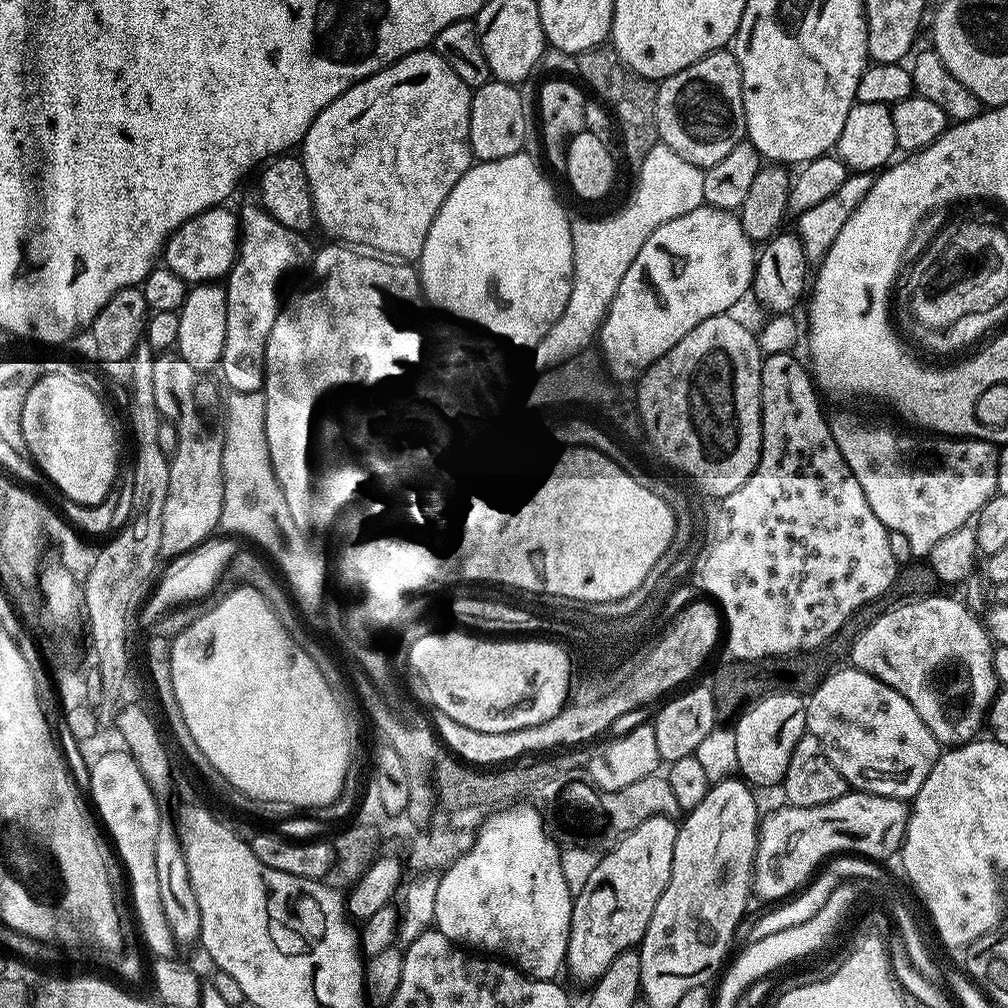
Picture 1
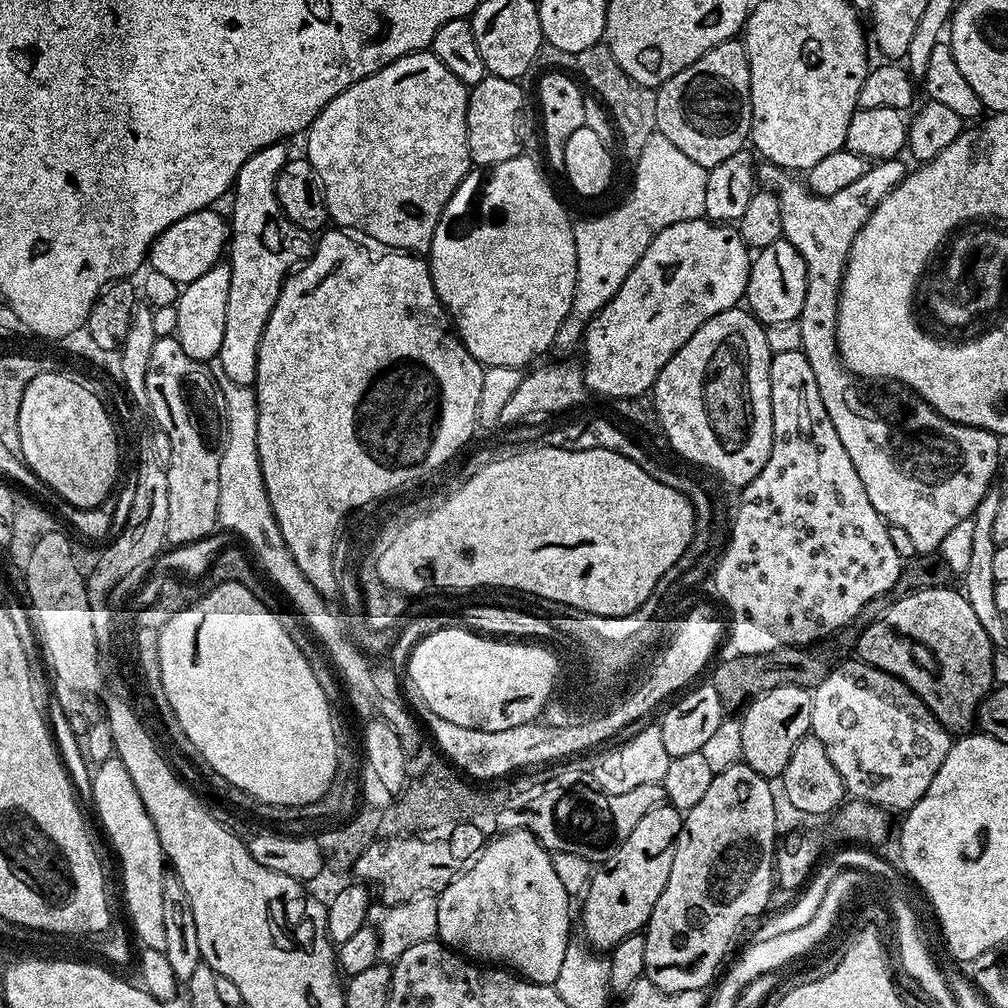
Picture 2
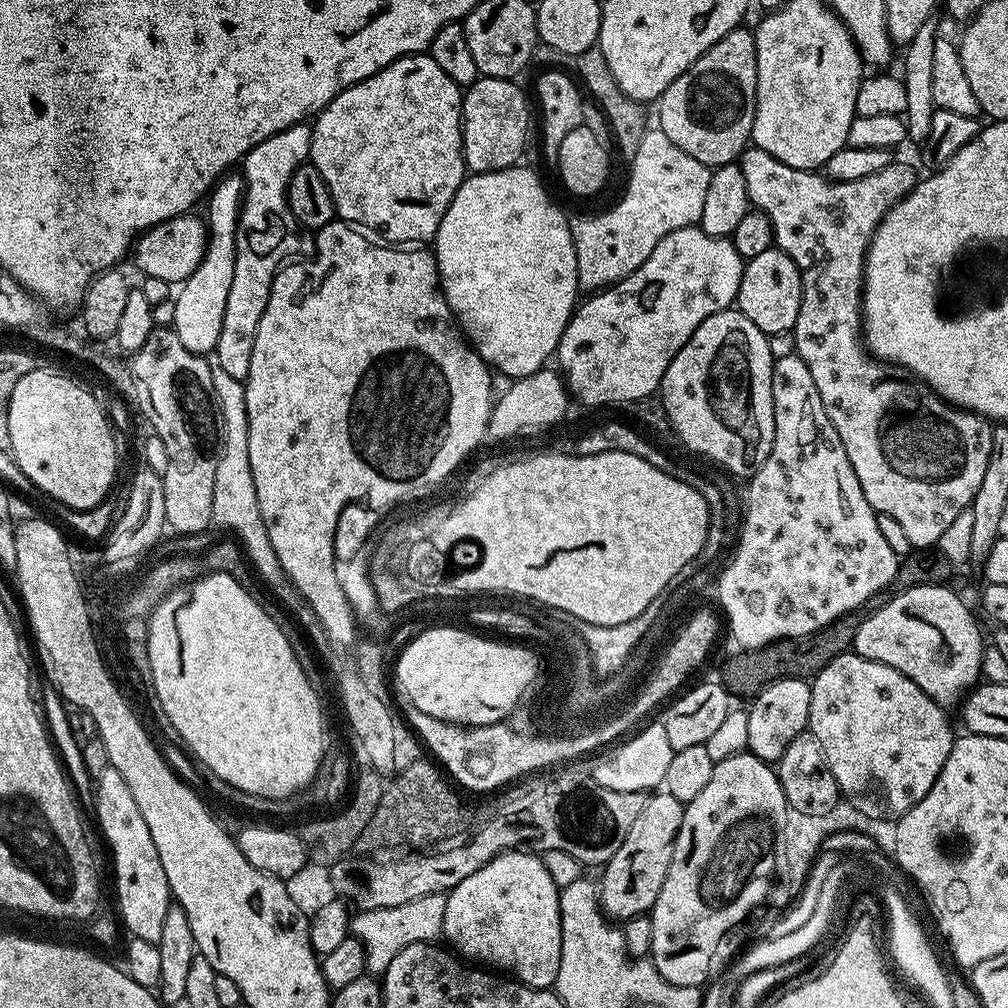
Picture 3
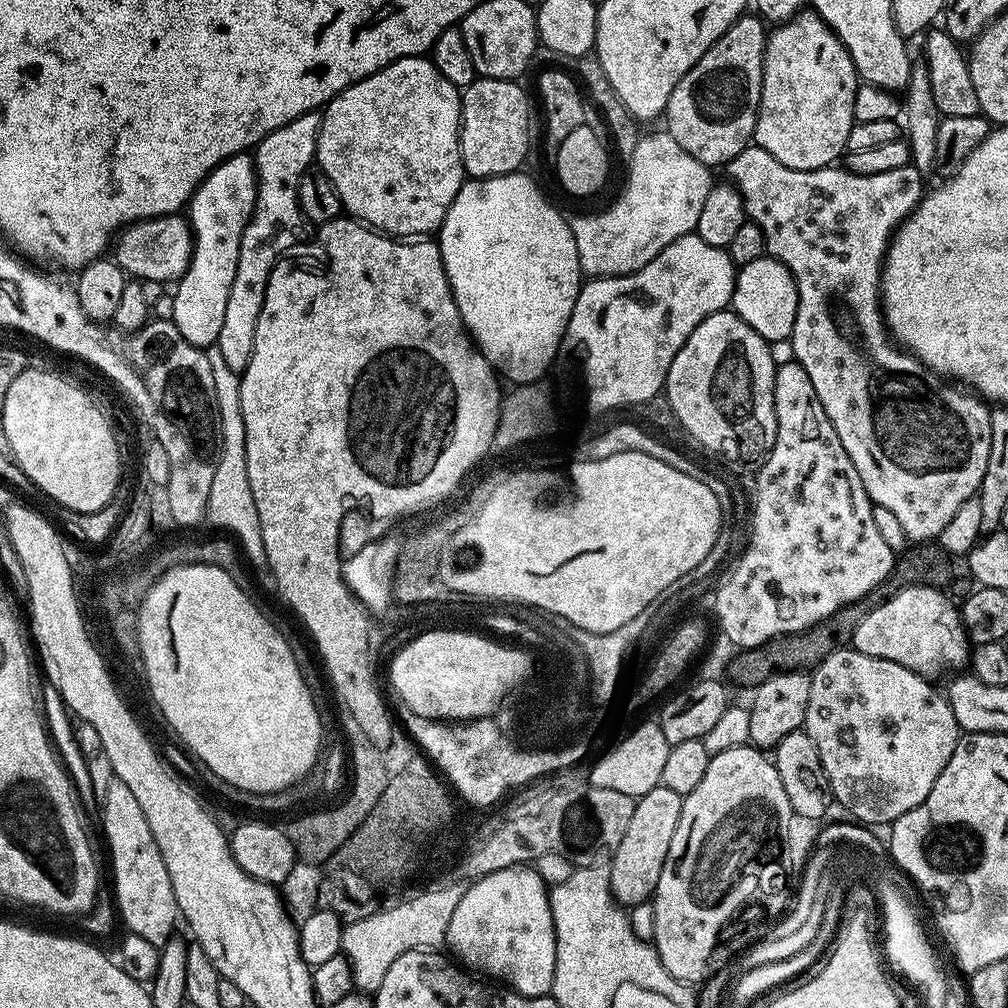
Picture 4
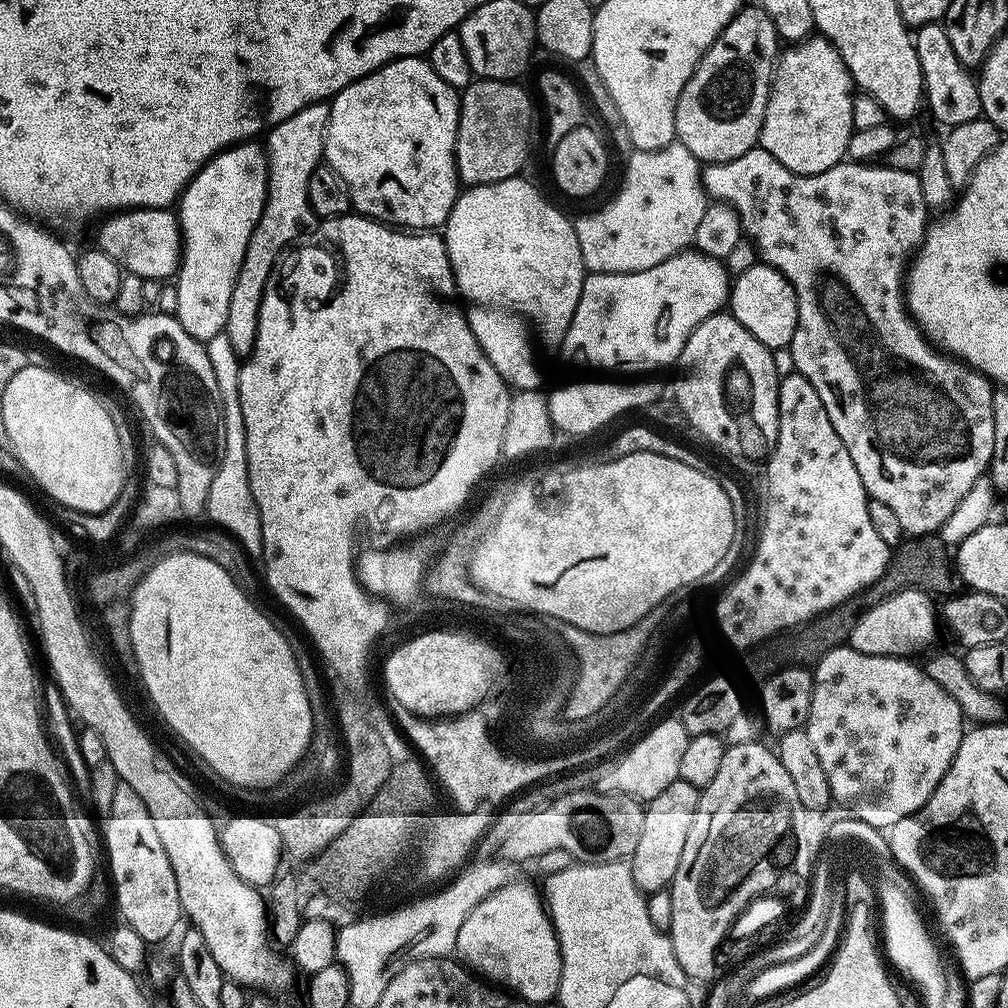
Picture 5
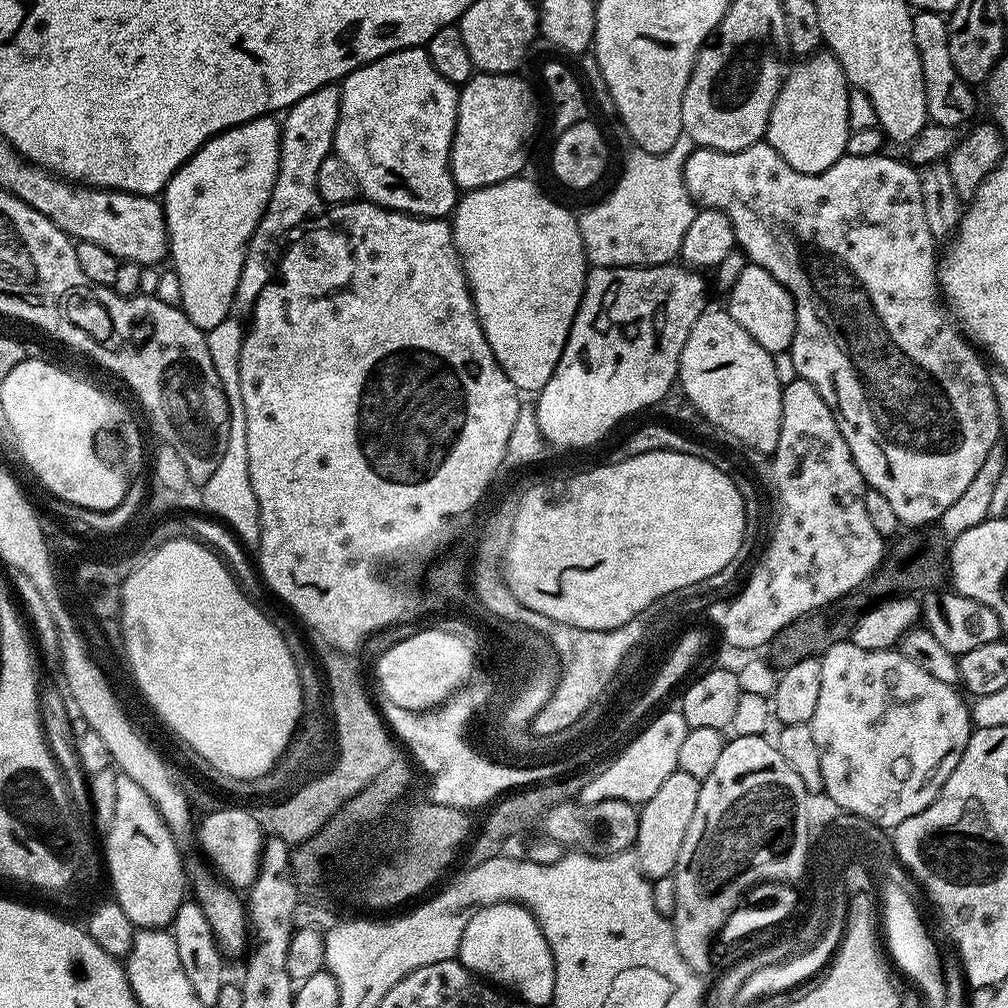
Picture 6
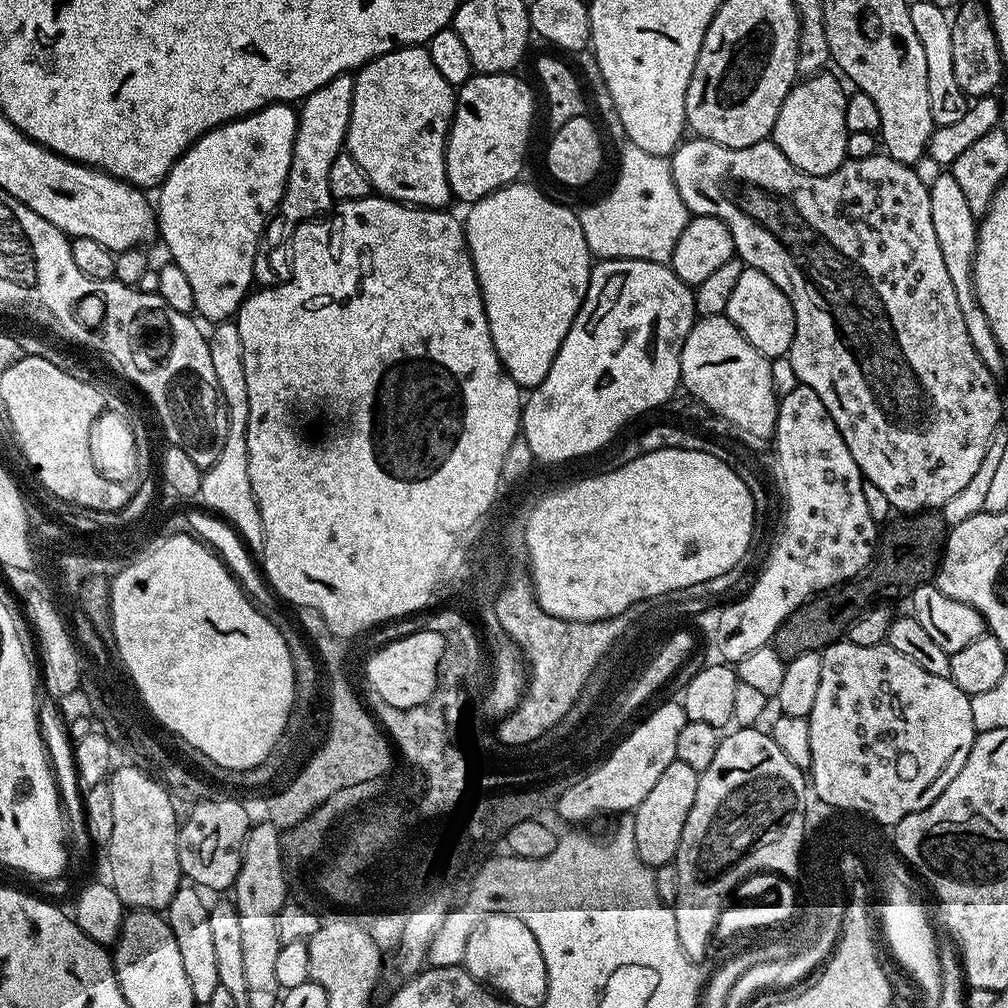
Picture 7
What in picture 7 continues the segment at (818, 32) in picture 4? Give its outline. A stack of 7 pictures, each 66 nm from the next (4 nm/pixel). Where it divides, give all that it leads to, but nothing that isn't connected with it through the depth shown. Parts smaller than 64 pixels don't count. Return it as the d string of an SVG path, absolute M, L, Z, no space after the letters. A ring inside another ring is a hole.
M825 70L801 79L793 84L790 94L786 94L786 102L782 102L782 110L778 110L778 118L772 127L771 141L786 154L792 165L811 176L825 176L838 170L844 163L848 151L848 127L846 126L846 102L848 96L844 92L845 85Z

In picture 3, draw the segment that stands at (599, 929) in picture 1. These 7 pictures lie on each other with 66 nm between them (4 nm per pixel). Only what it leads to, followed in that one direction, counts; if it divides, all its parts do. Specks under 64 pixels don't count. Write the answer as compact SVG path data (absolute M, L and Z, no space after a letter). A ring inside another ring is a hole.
M660 790L645 799L638 818L634 818L634 826L630 826L630 834L626 834L622 846L618 846L618 854L603 865L604 877L598 880L598 899L605 916L616 922L627 922L651 913L662 882L666 882L672 847L683 817L684 805L669 792Z

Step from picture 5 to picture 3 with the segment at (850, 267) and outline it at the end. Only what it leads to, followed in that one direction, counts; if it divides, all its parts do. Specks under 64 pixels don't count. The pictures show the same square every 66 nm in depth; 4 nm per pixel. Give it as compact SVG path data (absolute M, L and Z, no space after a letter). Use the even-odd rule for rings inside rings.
M755 146L749 147L739 157L740 169L746 178L746 190L753 209L764 212L772 223L772 235L775 247L781 248L794 262L800 271L802 278L802 306L798 310L798 322L794 329L796 338L795 355L806 362L810 374L814 377L814 386L818 386L818 394L822 398L822 406L826 406L826 414L830 422L834 422L834 430L838 430L838 438L842 438L842 446L846 446L846 454L850 458L850 466L854 466L854 474L858 474L858 482L862 486L862 494L866 494L866 502L870 502L872 509L882 515L889 515L902 526L903 533L909 538L913 549L928 550L936 546L942 534L949 529L954 518L963 511L971 509L974 494L978 494L978 486L982 486L982 477L986 475L986 462L990 462L990 450L992 449L993 425L982 416L974 412L965 412L963 408L957 408L955 404L941 400L940 395L933 388L929 388L923 380L911 375L897 364L886 364L883 360L866 351L866 345L862 335L862 297L864 295L864 259L868 253L868 247L872 241L872 235L882 222L882 218L904 196L907 196L918 183L918 175L908 164L893 162L888 164L878 173L869 177L860 178L857 181L836 181L816 170L807 168L791 168L786 162L778 162L766 150Z

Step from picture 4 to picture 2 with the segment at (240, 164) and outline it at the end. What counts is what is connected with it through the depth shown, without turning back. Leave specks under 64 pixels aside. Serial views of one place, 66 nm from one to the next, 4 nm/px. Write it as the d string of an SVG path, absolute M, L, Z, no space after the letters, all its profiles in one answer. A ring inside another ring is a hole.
M227 262L215 264L202 278L183 285L176 301L178 326L174 333L176 341L190 354L190 358L212 362L220 355L222 334L226 334L226 302L230 295L230 266Z

